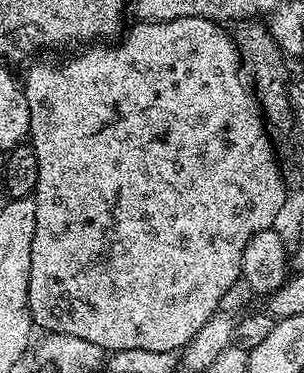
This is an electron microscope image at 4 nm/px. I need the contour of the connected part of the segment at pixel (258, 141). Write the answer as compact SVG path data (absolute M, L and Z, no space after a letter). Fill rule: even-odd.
M177 17L173 21L161 21L160 23L139 21L134 25L136 27L128 26L125 34L118 41L112 42L110 45L84 46L80 50L83 51L80 55L75 55L72 59L65 60L64 63L32 62L30 64L32 67L28 69L27 76L22 76L21 86L29 101L29 125L31 126L29 145L37 153L37 185L33 196L37 205L37 229L33 229L27 308L31 314L32 324L38 330L65 333L69 337L82 337L85 341L93 341L93 345L97 345L104 353L114 353L121 349L153 349L154 351L178 352L186 347L187 342L199 332L201 325L205 325L205 321L212 319L220 310L219 302L230 293L231 286L240 282L241 253L245 251L245 245L249 245L249 237L262 231L270 231L276 226L275 218L282 213L283 206L287 203L287 187L283 184L283 175L279 172L279 163L275 160L275 151L271 148L271 139L267 136L268 124L265 122L259 101L255 98L255 88L245 70L245 64L239 53L239 45L235 42L232 32L226 26L217 24L205 17Z

